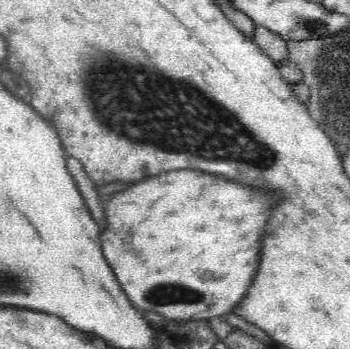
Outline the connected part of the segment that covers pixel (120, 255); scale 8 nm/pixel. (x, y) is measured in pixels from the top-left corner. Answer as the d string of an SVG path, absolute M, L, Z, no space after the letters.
M184 169L184 171L171 171L152 176L146 180L138 181L126 193L118 192L114 199L106 205L106 213L108 213L108 231L102 235L104 241L104 255L114 271L114 275L118 277L118 283L122 285L122 290L128 295L128 299L132 301L134 307L142 309L142 312L156 312L171 320L209 320L213 317L224 317L225 314L234 312L236 307L242 303L242 299L248 295L248 290L254 285L254 277L258 273L258 265L260 265L260 251L262 251L262 237L266 233L266 221L270 219L270 213L274 211L278 203L278 197L274 197L272 193L264 193L260 189L250 189L246 185L240 183L232 183L228 179L222 177L214 177L210 173L202 173L196 169Z

